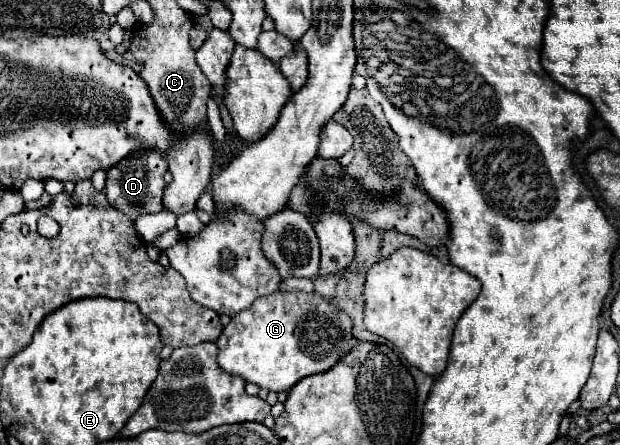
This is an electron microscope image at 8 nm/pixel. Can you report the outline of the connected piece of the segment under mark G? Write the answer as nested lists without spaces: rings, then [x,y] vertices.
[[[275,292],[271,296],[263,296],[261,300],[255,300],[251,308],[235,314],[231,322],[223,328],[215,344],[219,350],[217,364],[227,374],[241,376],[247,382],[253,382],[261,388],[281,392],[281,390],[289,390],[293,384],[297,384],[305,376],[329,370],[345,352],[351,350],[353,346],[351,318],[339,312],[333,304],[329,304],[327,298],[321,298],[317,294]]]

